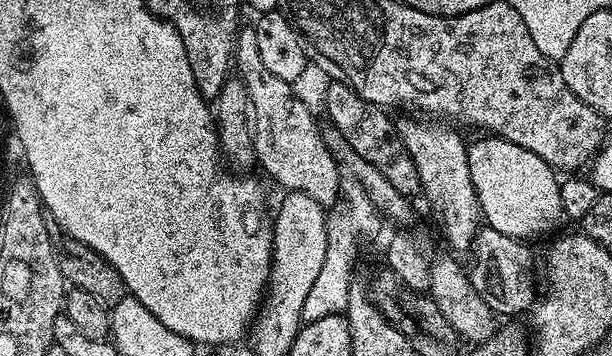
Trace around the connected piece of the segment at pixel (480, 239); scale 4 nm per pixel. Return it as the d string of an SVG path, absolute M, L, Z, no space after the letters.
M482 225L473 238L471 255L473 263L468 263L467 273L475 292L487 300L493 313L521 314L530 309L535 301L533 294L533 254L524 241L503 235L495 228Z

